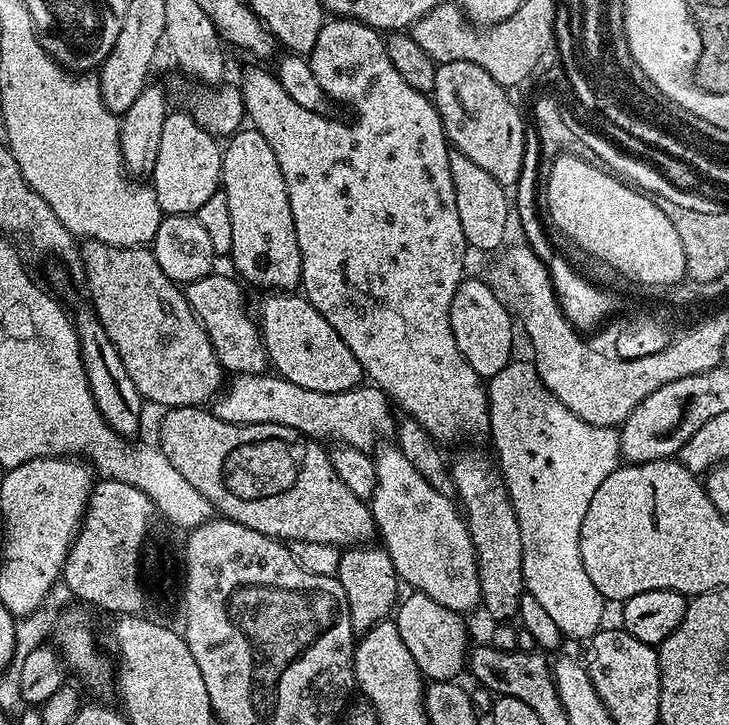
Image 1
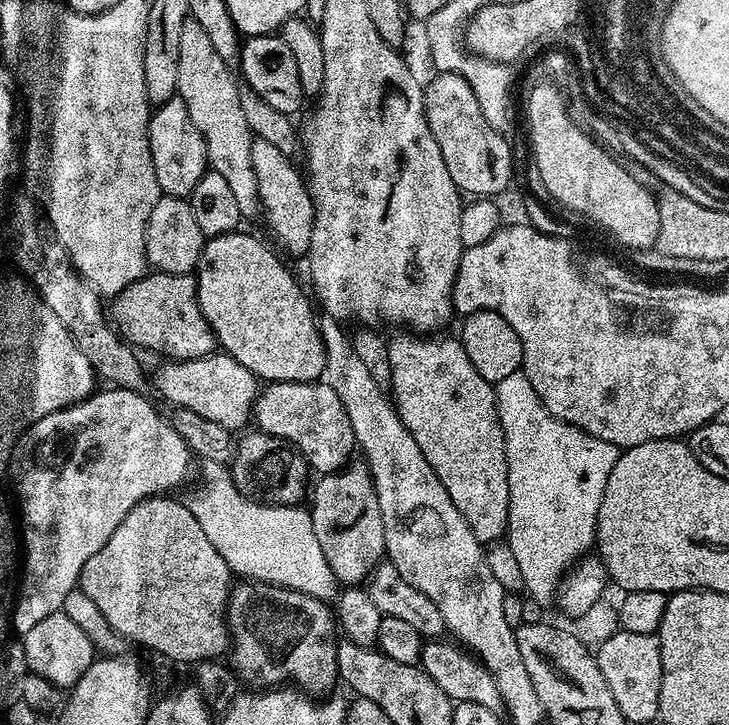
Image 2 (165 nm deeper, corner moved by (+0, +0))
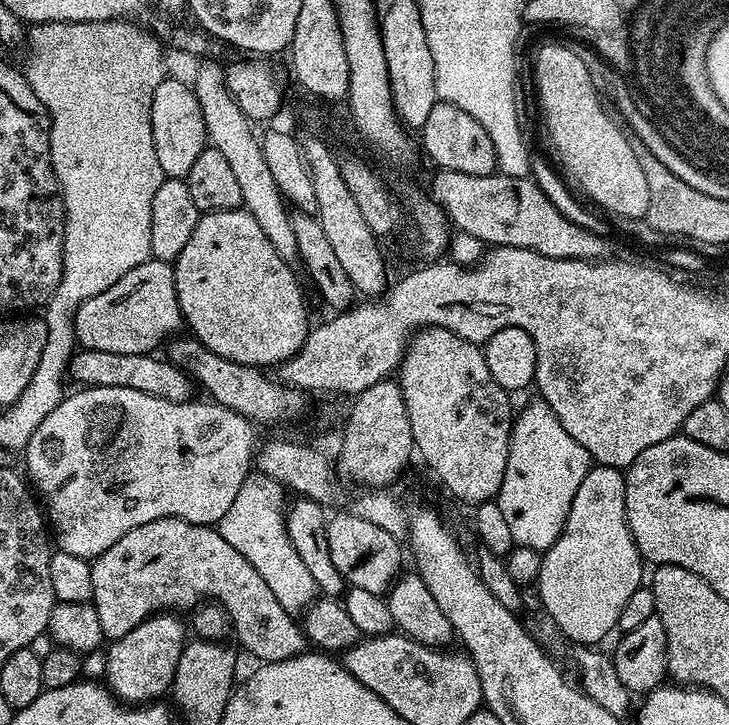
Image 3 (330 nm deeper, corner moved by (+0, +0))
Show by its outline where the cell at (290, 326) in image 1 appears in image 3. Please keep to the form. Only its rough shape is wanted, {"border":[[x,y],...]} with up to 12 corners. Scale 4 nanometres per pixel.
{"border":[[243,207],[174,261],[201,346],[264,370],[310,331],[293,265]]}

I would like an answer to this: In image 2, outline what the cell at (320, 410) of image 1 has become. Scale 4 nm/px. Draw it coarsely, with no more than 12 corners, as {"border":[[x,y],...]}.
{"border":[[227,352],[164,363],[173,409],[231,430],[253,419],[261,381]]}

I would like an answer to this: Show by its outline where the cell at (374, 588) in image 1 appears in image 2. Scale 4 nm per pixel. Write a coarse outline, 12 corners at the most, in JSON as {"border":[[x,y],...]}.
{"border":[[368,465],[310,488],[318,546],[341,585],[386,556]]}

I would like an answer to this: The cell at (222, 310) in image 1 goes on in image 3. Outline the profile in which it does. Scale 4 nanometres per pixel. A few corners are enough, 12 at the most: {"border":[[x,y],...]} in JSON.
{"border":[[150,258],[88,298],[83,349],[153,353],[183,327],[175,267]]}

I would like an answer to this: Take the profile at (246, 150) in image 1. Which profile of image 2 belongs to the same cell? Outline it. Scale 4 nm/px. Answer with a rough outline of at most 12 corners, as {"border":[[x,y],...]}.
{"border":[[253,139],[263,219],[292,256],[312,241],[305,177],[278,146]]}

